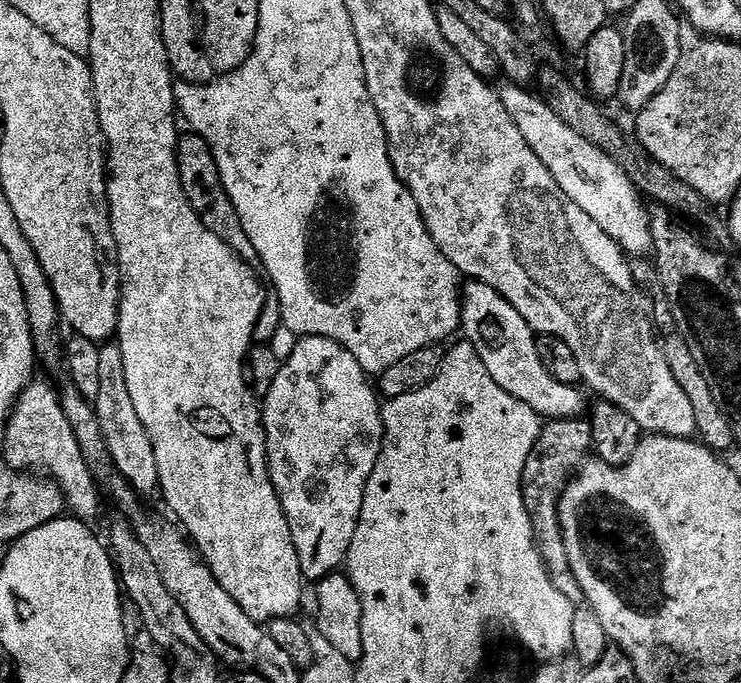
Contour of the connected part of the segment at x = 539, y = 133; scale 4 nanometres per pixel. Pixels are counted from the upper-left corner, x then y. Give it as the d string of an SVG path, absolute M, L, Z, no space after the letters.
M504 82L504 85L499 85L498 88L502 106L506 106L506 114L514 118L514 126L522 130L522 138L526 138L530 150L538 154L542 166L546 166L554 182L562 186L562 194L566 194L566 198L570 198L574 206L582 206L582 210L586 210L586 214L590 214L590 218L594 218L594 222L598 222L598 226L602 226L602 230L610 234L610 238L620 247L621 252L632 258L643 257L644 251L647 253L652 247L652 226L650 212L644 209L645 201L640 192L630 182L628 175L609 156L602 154L602 150L598 150L598 146L590 146L590 142L582 138L582 134L570 130L570 126L566 126L566 122L562 122L562 118L558 118L554 110L550 110L550 106L543 98L539 95L531 96L528 91L527 87L511 82Z

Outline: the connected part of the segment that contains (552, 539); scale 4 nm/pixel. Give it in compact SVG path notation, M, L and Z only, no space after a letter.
M587 419L550 420L541 427L538 442L534 442L530 458L526 458L526 470L522 470L522 498L530 514L536 549L546 566L550 582L554 582L554 590L566 594L570 602L583 601L584 592L578 586L578 580L574 578L569 559L566 558L565 542L560 530L560 495L592 451L591 426Z

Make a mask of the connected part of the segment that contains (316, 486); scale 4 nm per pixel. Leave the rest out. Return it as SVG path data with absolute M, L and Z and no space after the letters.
M306 336L295 341L292 353L281 363L280 369L271 384L267 385L268 397L262 400L262 423L264 426L264 439L268 449L268 476L272 480L274 490L280 499L282 510L286 514L286 522L290 526L290 538L294 542L294 550L298 554L298 566L305 581L319 582L333 575L336 568L345 563L350 550L350 542L354 542L354 530L358 530L358 522L362 514L362 502L364 501L364 488L368 484L370 474L380 457L380 451L384 448L384 418L382 415L382 404L378 399L375 387L368 385L369 373L358 366L354 354L350 354L338 342L321 336Z

